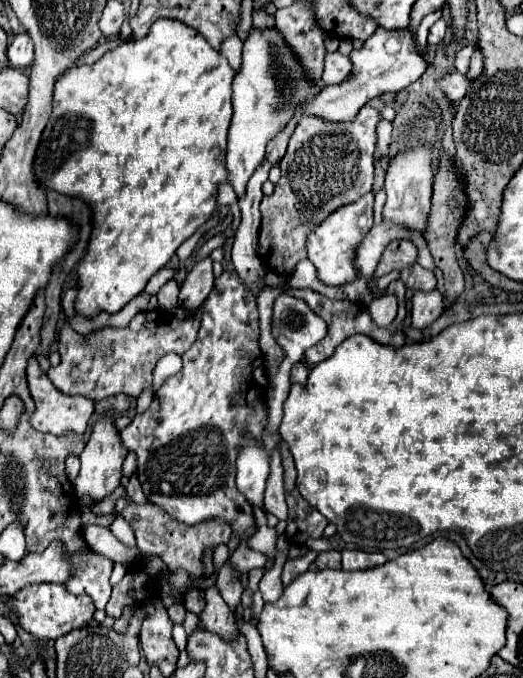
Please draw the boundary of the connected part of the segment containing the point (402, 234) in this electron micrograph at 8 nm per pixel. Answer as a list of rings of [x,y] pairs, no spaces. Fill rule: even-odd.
[[[383,219],[381,223],[373,225],[373,229],[367,233],[363,243],[355,251],[355,269],[357,269],[359,277],[371,277],[373,275],[383,249],[393,239],[413,241],[417,245],[417,249],[419,249],[419,255],[423,257],[423,267],[429,269],[429,271],[437,269],[435,259],[431,257],[431,253],[427,249],[427,243],[425,243],[423,235],[419,235],[419,231],[403,231],[403,227],[391,227],[391,223],[387,223]]]

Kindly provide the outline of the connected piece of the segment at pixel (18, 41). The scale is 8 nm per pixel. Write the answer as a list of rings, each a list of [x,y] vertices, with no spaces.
[[[27,33],[15,35],[13,43],[9,45],[9,61],[15,69],[25,69],[33,63],[33,41]]]

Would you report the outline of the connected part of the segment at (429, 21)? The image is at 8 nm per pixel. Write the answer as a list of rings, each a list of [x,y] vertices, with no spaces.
[[[439,9],[429,15],[427,15],[420,23],[417,31],[415,33],[416,42],[420,46],[427,46],[427,38],[429,28],[435,21],[437,21],[442,16],[442,9]]]

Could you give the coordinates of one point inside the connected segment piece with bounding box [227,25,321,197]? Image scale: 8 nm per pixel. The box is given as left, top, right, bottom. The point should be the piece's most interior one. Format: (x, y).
(270, 80)

